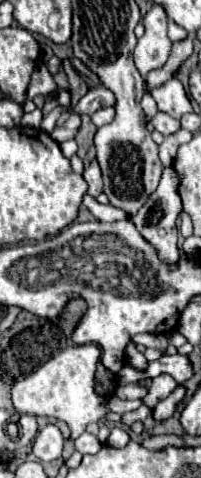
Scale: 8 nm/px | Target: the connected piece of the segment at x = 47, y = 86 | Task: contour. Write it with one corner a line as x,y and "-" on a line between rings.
38,65
38,69
32,73
32,79
27,89
27,99
24,104
24,113
32,112
36,106
33,102
36,95
50,95
56,91
56,81
54,77
48,73
46,65

